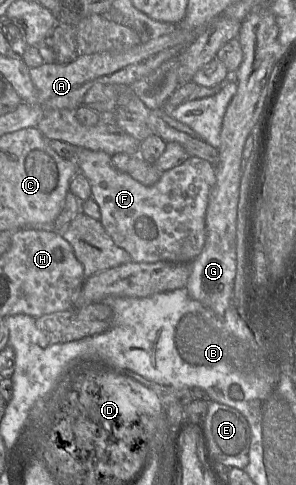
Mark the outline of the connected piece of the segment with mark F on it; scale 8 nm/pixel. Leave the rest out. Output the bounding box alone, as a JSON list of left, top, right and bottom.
[75,148,216,263]

